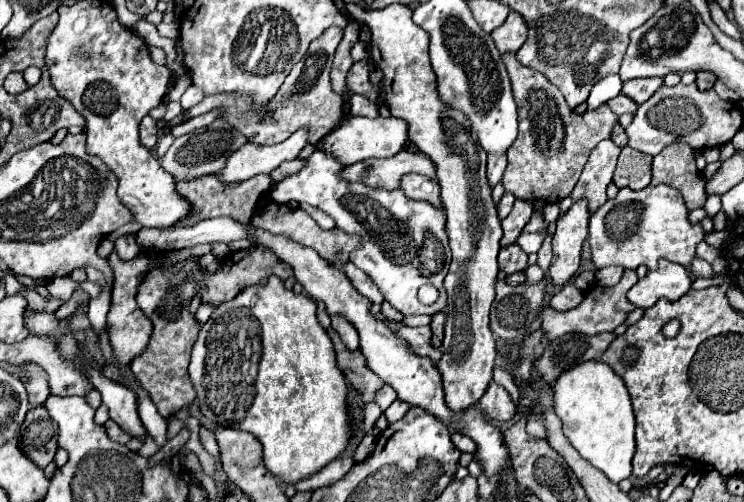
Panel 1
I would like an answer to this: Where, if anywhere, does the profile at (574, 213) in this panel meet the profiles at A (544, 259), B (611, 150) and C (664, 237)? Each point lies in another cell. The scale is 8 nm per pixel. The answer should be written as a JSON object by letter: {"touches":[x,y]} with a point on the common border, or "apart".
{"A":{"touches":[552,254]},"B":{"touches":[587,203]},"C":{"touches":[588,226]}}

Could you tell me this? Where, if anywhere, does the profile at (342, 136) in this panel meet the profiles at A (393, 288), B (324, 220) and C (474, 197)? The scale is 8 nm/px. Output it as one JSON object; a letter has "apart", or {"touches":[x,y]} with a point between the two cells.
{"A":{"touches":[333,155]},"B":"apart","C":{"touches":[407,124]}}

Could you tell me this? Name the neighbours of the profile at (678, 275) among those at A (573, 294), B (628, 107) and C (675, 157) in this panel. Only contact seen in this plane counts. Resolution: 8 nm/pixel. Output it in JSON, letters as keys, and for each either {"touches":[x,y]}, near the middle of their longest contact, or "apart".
{"A":"apart","B":"apart","C":"apart"}

